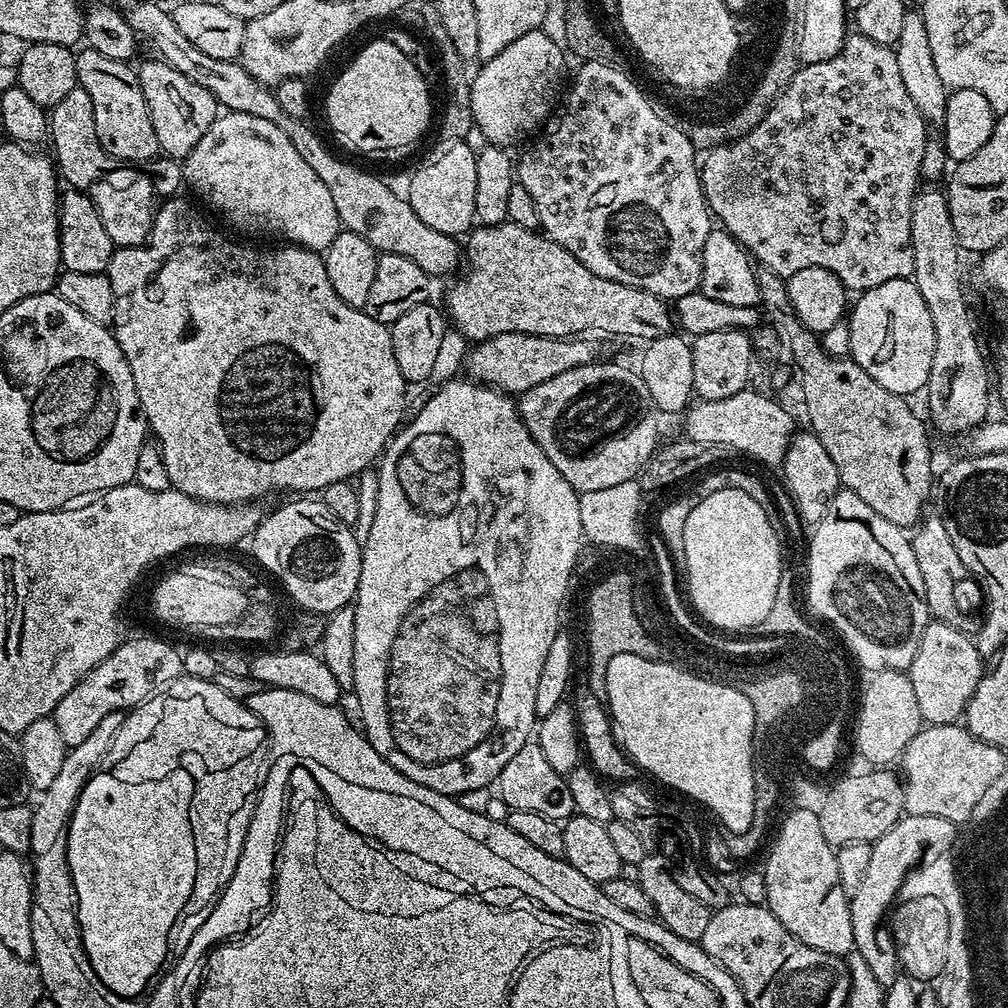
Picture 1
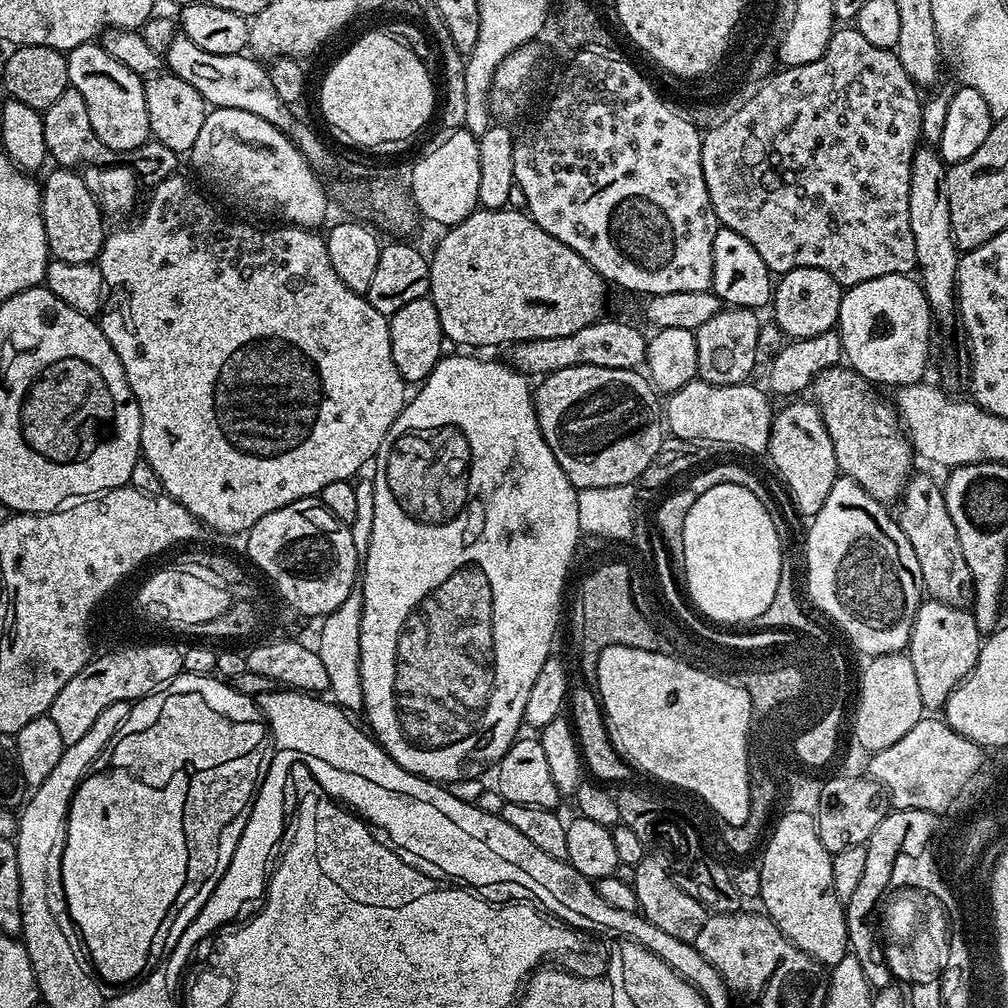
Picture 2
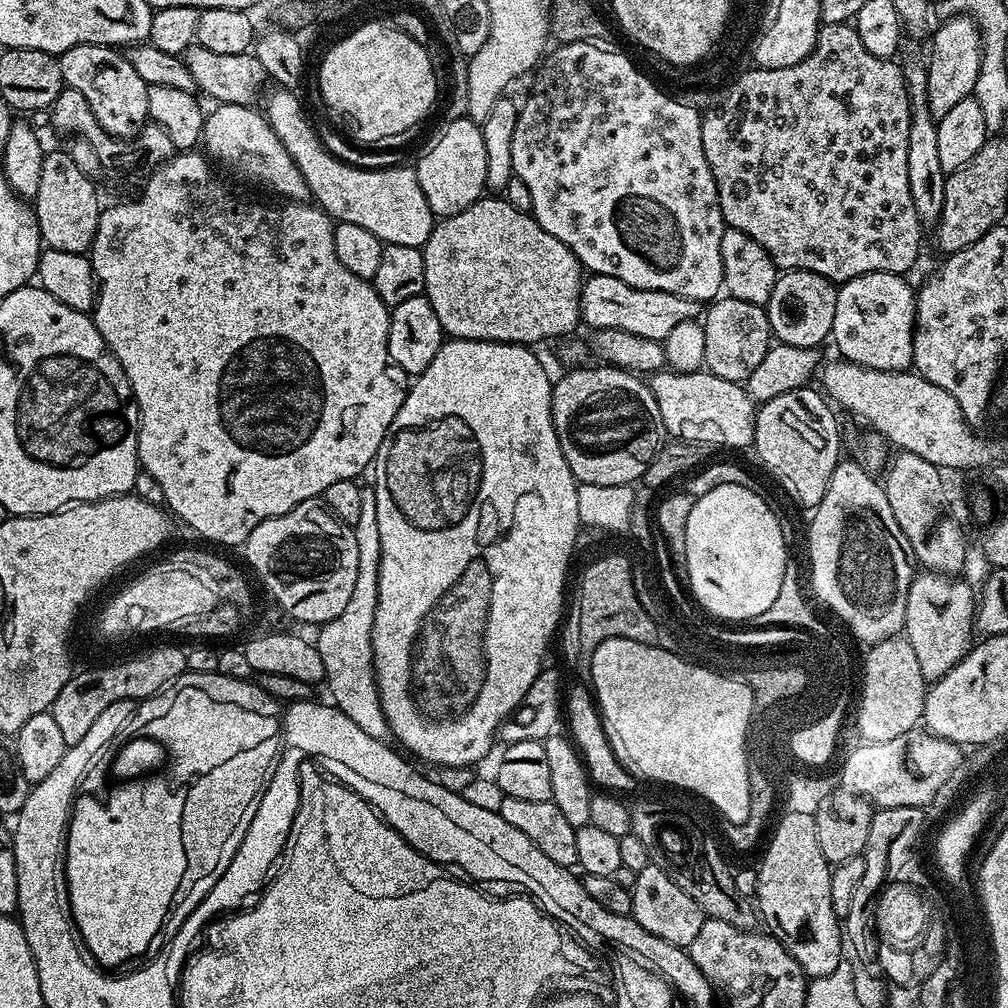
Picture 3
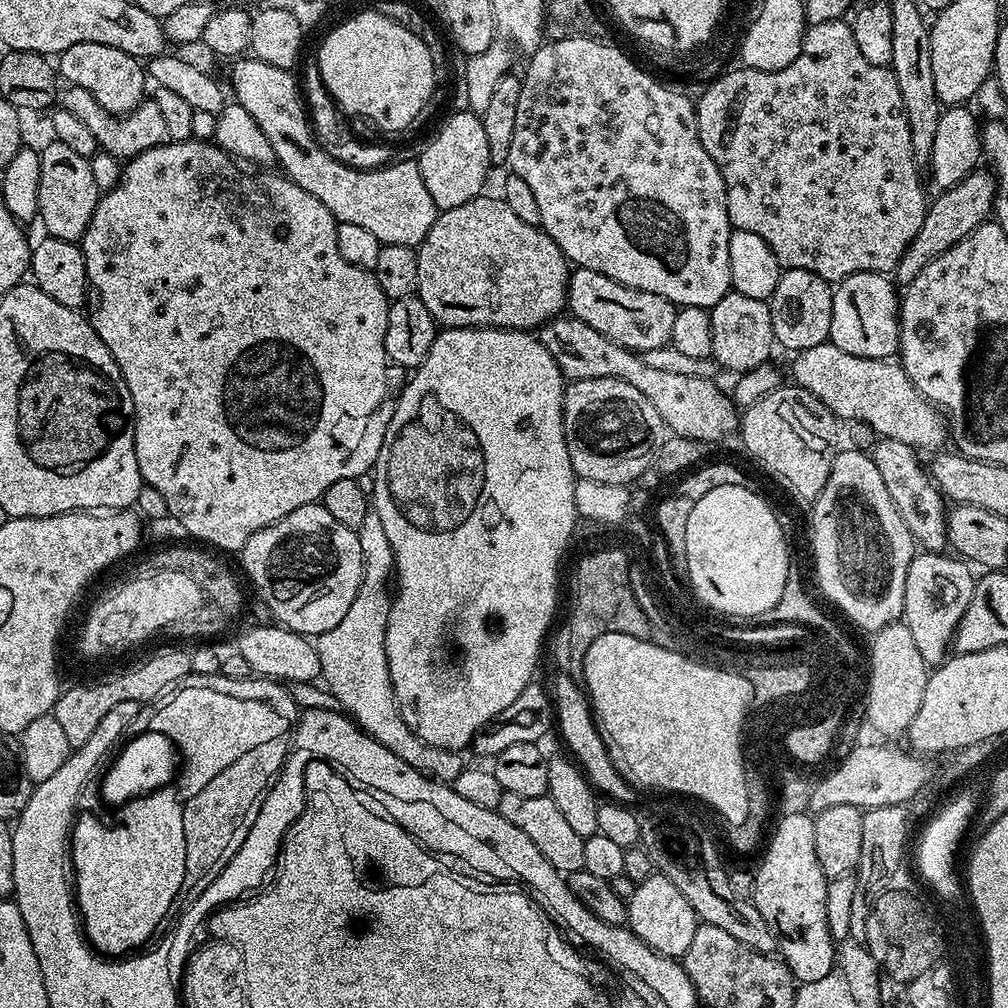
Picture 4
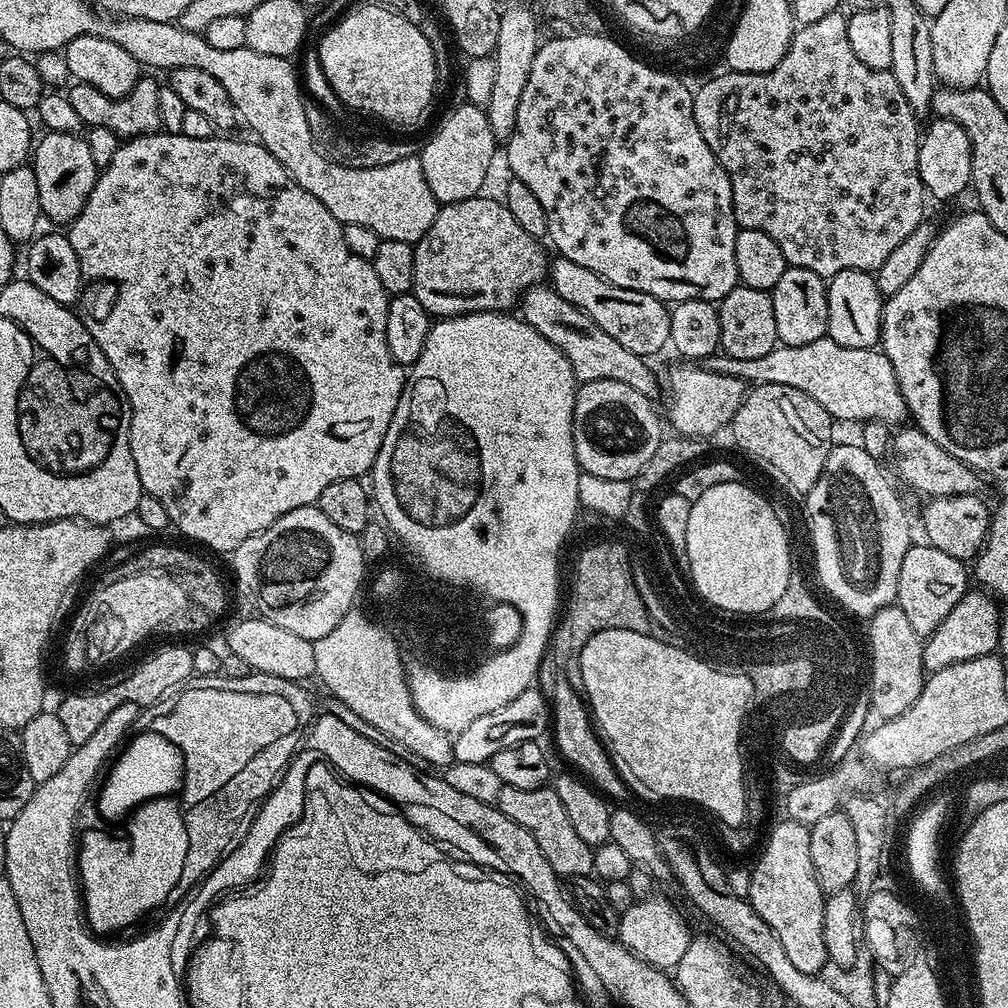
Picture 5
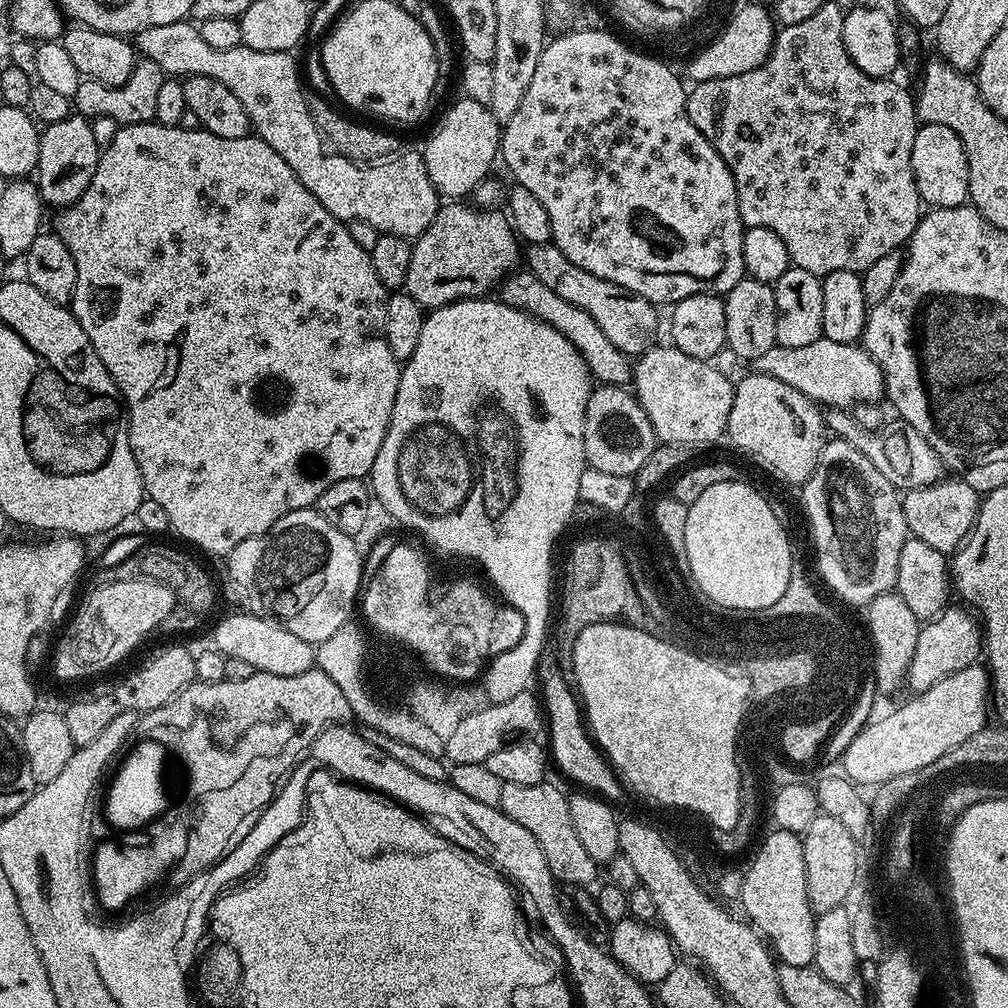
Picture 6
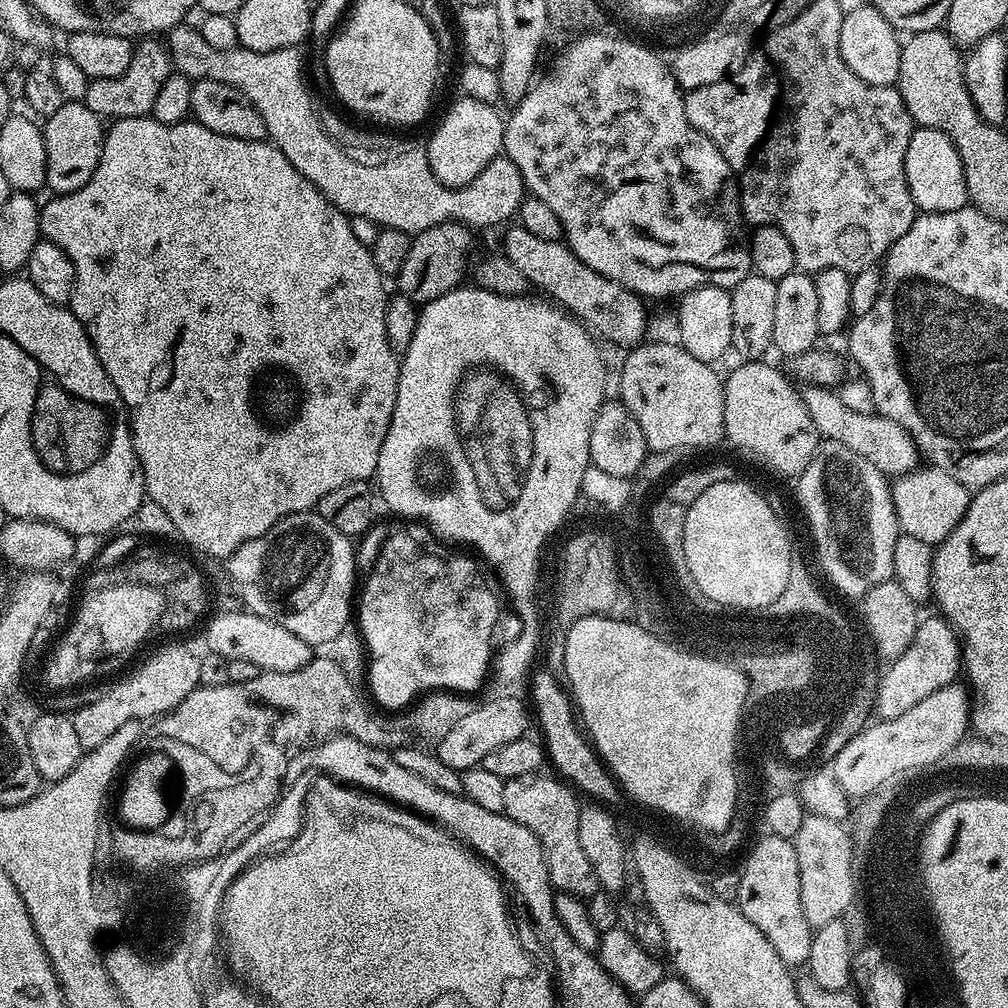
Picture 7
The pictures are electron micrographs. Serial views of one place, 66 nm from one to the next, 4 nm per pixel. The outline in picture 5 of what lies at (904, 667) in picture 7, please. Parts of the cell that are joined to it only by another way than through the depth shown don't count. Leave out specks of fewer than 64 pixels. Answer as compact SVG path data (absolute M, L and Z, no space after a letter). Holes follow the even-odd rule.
M970 590L950 614L924 640L924 671L931 674L951 664L991 656L1000 647L1000 605L995 595L984 590Z

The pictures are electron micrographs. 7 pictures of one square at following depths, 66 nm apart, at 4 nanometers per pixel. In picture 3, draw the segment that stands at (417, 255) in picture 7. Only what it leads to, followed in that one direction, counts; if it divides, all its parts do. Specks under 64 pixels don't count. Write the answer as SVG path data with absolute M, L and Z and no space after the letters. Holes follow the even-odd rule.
M507 198L488 199L475 200L470 206L466 206L466 210L453 216L445 216L439 222L433 223L432 230L428 234L428 240L423 246L422 251L426 262L424 295L427 296L430 306L434 306L434 314L438 314L438 322L442 326L442 330L454 340L489 340L503 344L527 344L529 346L536 346L539 340L552 340L555 336L564 338L575 333L572 331L575 330L576 324L581 323L580 291L586 279L580 259L565 244L558 242L558 238L554 238L554 234L546 234L546 230L542 230L542 226L535 216L514 210L514 206L510 206Z

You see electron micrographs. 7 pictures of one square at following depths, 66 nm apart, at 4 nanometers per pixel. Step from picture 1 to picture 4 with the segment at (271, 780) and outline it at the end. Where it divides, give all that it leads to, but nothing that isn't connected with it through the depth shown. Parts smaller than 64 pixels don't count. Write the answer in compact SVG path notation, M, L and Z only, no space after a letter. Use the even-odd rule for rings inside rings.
M297 747L285 757L282 768L261 799L254 822L250 826L242 846L236 851L234 858L230 858L226 862L226 866L211 877L212 885L207 885L203 889L204 900L200 900L200 916L203 916L205 920L213 912L243 901L249 894L259 893L269 883L280 859L284 836L304 809L305 770L309 762L314 759L315 756L311 754L310 750L302 750Z

